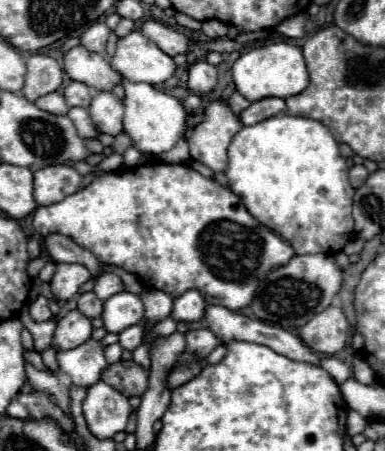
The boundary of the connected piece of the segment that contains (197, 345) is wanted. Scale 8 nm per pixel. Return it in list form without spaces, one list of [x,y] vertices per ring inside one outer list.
[[[209,328],[189,330],[185,336],[187,336],[187,346],[185,348],[189,352],[195,352],[195,354],[203,356],[203,358],[207,358],[213,352],[213,348],[217,348],[219,344],[223,344],[221,338],[217,338]]]

